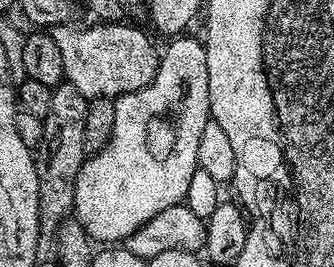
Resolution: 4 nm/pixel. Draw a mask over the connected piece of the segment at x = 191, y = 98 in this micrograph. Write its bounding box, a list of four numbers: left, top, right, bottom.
[74,33,212,245]

